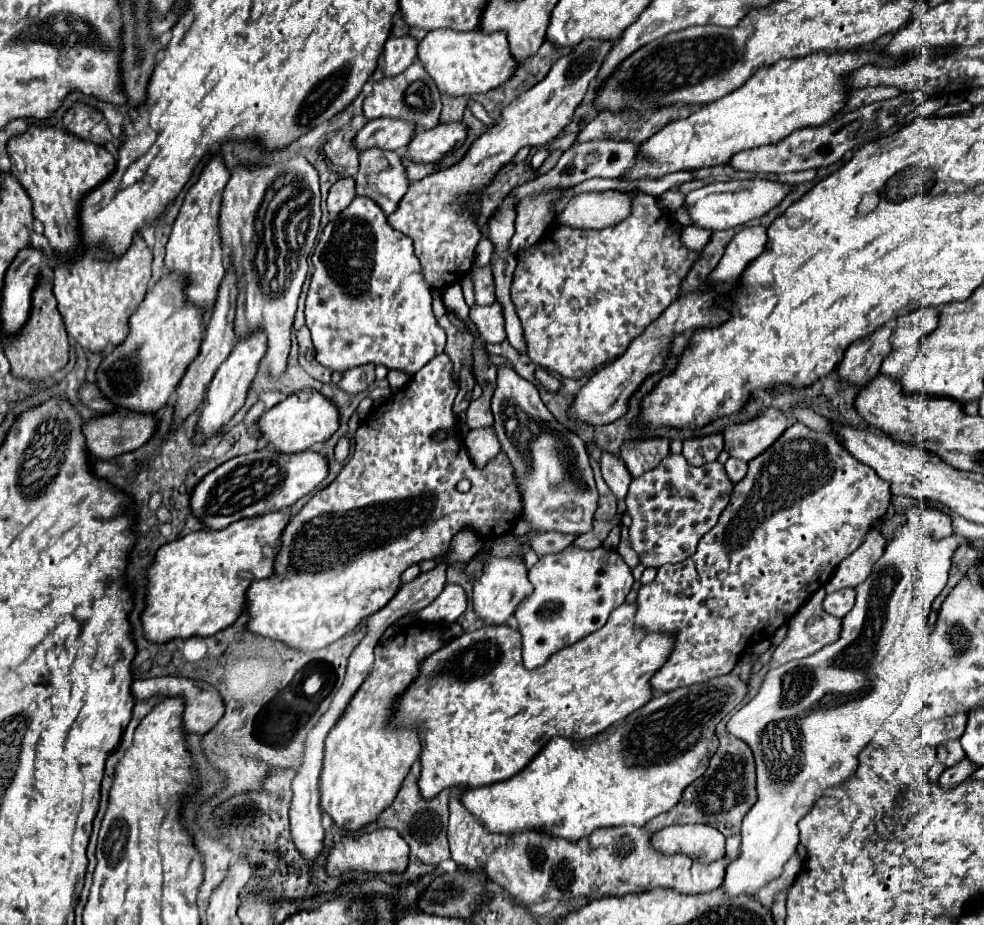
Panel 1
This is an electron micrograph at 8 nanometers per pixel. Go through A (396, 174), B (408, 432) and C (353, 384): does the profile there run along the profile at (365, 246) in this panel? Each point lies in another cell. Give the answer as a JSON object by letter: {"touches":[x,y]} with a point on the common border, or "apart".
{"A":{"touches":[374,202]},"B":{"touches":[426,363]},"C":{"touches":[359,366]}}

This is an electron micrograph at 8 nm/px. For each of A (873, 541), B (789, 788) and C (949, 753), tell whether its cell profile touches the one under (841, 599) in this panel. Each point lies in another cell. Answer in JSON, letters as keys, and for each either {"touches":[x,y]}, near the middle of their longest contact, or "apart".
{"A":{"touches":[839,589]},"B":{"touches":[853,604]},"C":"apart"}

